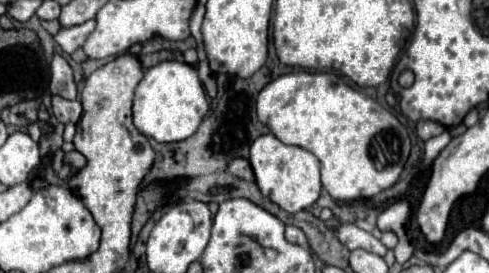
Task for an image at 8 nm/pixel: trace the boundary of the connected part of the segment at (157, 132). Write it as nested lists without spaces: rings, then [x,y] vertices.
[[[161,62],[149,68],[135,90],[133,124],[137,130],[155,142],[181,142],[195,134],[207,114],[207,94],[201,86],[197,70],[185,62]]]

